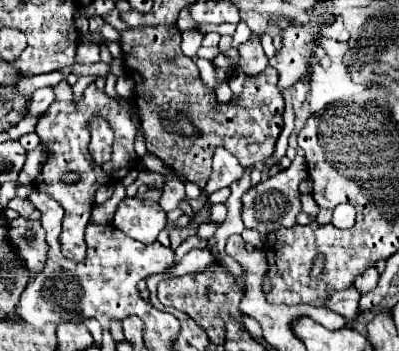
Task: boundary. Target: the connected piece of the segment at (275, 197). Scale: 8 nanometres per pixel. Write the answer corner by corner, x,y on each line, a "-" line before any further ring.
297,156
291,166
287,170
281,170
277,176
271,176
263,182
259,182
257,186
251,186
245,194
243,194
243,210
241,210
241,218
245,228
257,230
259,234
269,234
273,230
277,230
279,226
293,226
295,224
295,216
301,212
301,204
299,204
299,184
301,180
307,178
305,172
305,160
303,156

